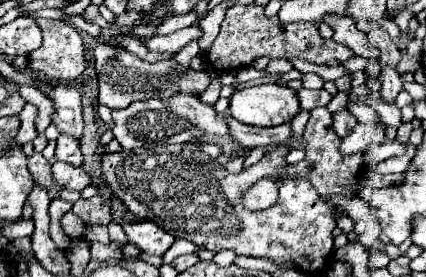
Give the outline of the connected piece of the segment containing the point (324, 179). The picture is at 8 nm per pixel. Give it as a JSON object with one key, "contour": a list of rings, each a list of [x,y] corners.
{"contour":[[[316,107],[310,113],[312,115],[310,115],[310,121],[308,121],[306,131],[304,131],[306,159],[296,163],[296,165],[288,165],[288,175],[290,177],[308,177],[312,181],[312,185],[316,187],[316,191],[320,191],[320,195],[342,193],[346,187],[350,187],[358,181],[360,169],[364,173],[364,157],[362,155],[342,155],[340,153],[342,139],[334,133],[332,113],[326,107]]]}

